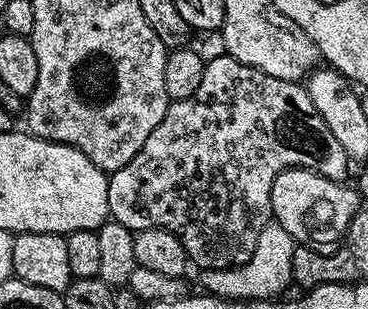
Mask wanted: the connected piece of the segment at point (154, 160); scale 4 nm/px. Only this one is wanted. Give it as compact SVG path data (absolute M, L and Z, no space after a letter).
M225 53L205 62L202 82L198 84L196 94L191 99L177 99L169 102L168 111L162 117L162 121L154 125L154 133L146 137L142 149L138 149L138 153L134 153L132 160L122 165L122 169L108 175L108 213L115 222L126 225L126 229L133 233L145 231L151 227L161 227L174 233L178 241L182 241L189 260L195 266L197 263L197 268L209 271L210 269L237 267L250 259L250 253L254 253L254 245L258 245L258 237L262 229L272 219L272 186L278 173L282 173L288 167L307 167L309 171L317 171L327 179L344 181L349 178L348 166L350 166L350 160L346 149L342 149L338 137L330 133L330 125L326 125L318 109L314 109L314 101L310 101L307 86L282 81L278 77L270 77L250 65L242 65L233 55Z

